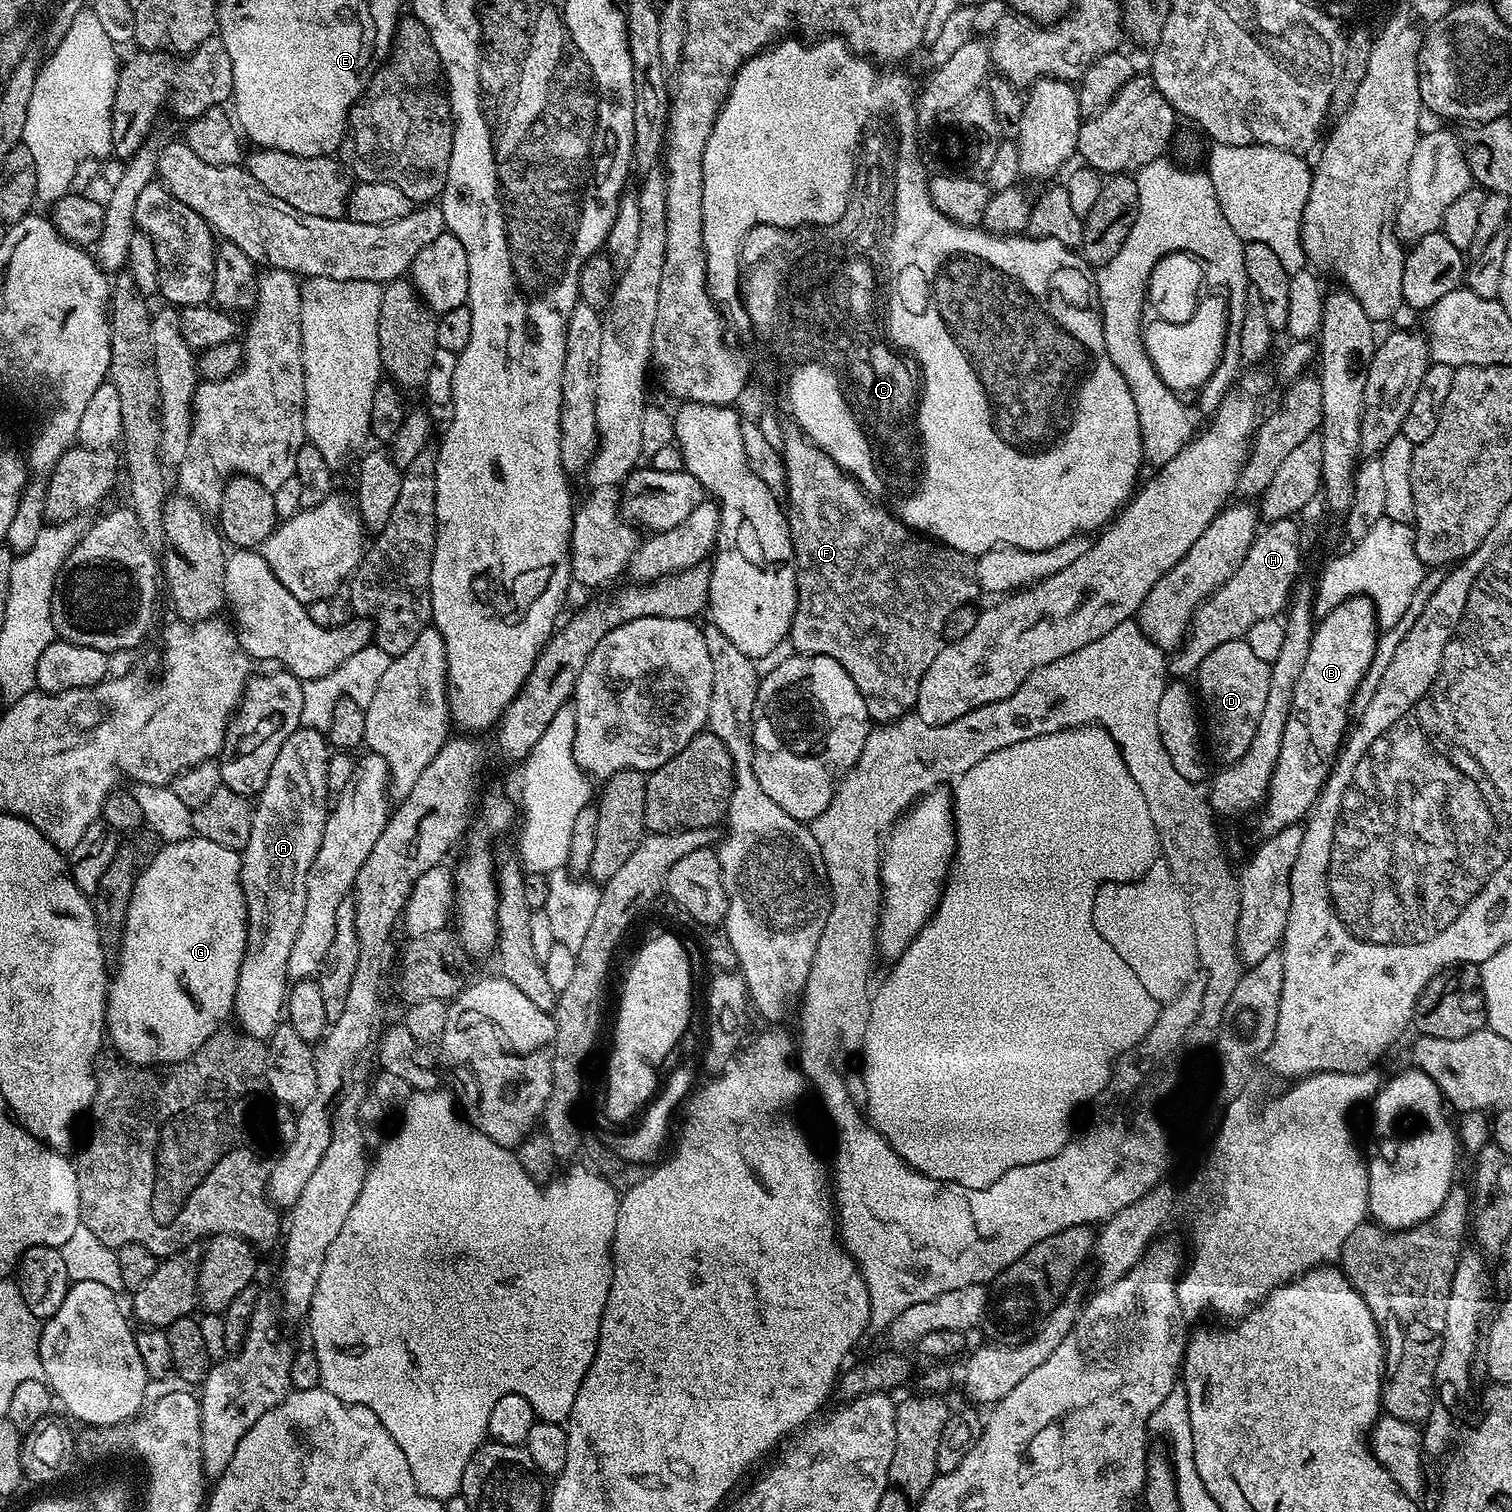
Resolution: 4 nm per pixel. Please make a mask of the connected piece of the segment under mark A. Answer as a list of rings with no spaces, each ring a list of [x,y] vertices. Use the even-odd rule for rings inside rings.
[[[301,726],[282,742],[278,758],[274,758],[274,766],[270,766],[270,778],[266,778],[266,786],[252,810],[250,842],[242,849],[240,885],[244,888],[248,911],[248,941],[238,970],[232,1011],[239,1031],[261,1042],[271,1038],[285,1015],[285,997],[290,987],[286,962],[290,962],[290,950],[294,947],[294,938],[298,938],[298,926],[302,926],[302,913],[306,911],[306,874],[310,862],[314,862],[314,854],[318,854],[318,846],[322,846],[322,830],[330,811],[328,752],[329,742],[318,729]]]

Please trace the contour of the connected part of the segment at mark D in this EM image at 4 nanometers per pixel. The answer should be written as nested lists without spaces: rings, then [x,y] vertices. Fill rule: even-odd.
[[[1247,639],[1235,640],[1218,646],[1218,650],[1210,650],[1210,654],[1202,658],[1200,671],[1194,677],[1207,743],[1224,762],[1237,760],[1246,754],[1258,726],[1258,718],[1262,718],[1262,706],[1266,706],[1266,693],[1270,691],[1269,661],[1263,660],[1248,643]]]

